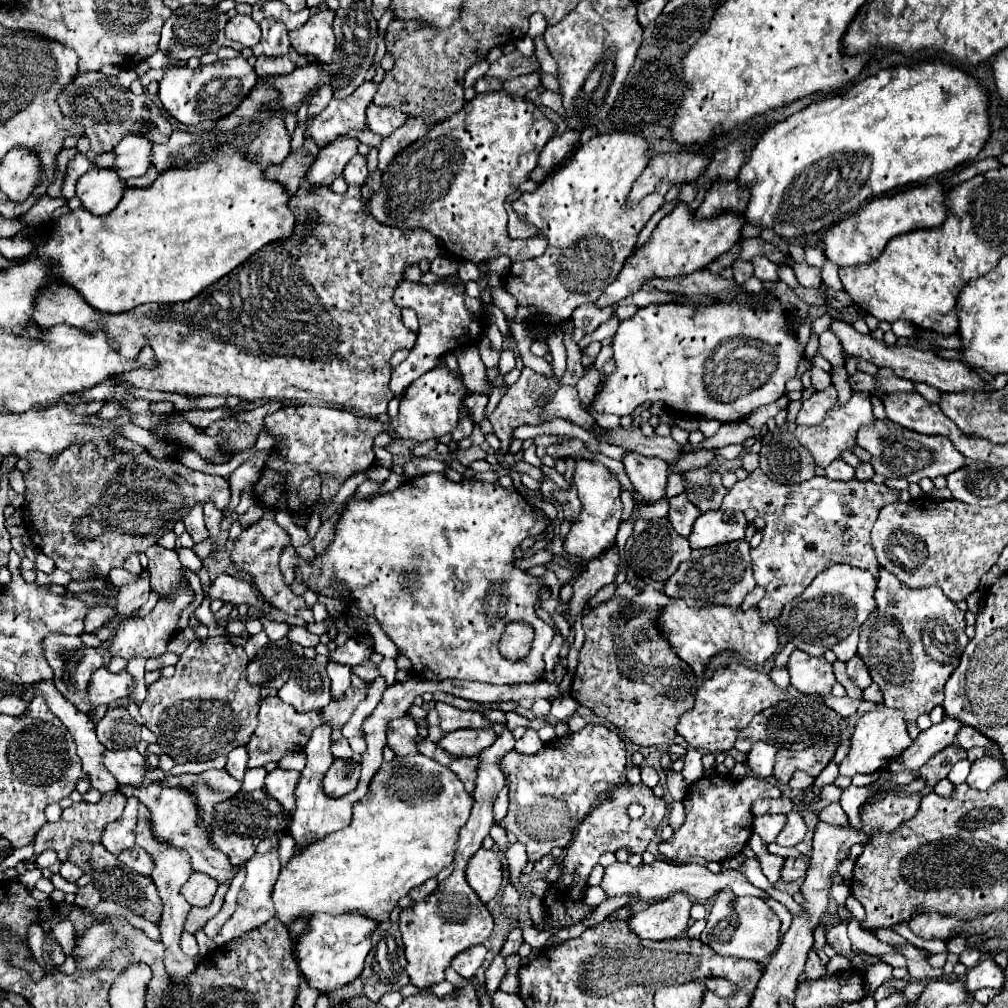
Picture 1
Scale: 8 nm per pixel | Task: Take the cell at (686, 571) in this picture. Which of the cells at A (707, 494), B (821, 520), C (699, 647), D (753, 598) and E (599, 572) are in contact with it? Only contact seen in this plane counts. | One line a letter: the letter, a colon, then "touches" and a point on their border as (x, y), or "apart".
A: apart
B: touches (752, 567)
C: touches (704, 605)
D: touches (746, 595)
E: apart

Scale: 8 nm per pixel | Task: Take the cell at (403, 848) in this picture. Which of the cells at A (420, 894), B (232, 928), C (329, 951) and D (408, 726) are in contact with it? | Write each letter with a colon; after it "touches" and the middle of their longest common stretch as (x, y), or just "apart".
A: touches (420, 885)
B: touches (272, 892)
C: touches (348, 911)
D: touches (409, 755)

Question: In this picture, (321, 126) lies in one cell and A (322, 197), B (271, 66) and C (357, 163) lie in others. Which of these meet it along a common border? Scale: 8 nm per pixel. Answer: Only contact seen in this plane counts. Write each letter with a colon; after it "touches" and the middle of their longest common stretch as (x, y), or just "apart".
A: apart
B: apart
C: apart

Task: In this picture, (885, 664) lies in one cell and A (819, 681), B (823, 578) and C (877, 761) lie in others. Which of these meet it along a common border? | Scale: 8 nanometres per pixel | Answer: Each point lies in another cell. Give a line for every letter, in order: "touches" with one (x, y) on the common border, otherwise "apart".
A: apart
B: touches (867, 616)
C: touches (896, 708)

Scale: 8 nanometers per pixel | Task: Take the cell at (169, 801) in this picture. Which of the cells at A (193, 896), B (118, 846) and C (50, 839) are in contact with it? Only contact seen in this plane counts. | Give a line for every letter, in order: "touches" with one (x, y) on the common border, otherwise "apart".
A: touches (207, 875)
B: touches (135, 797)
C: touches (122, 793)

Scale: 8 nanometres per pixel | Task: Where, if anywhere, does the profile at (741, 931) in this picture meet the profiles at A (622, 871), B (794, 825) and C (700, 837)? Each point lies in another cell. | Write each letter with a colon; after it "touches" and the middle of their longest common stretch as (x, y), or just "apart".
A: touches (738, 895)
B: apart
C: apart

